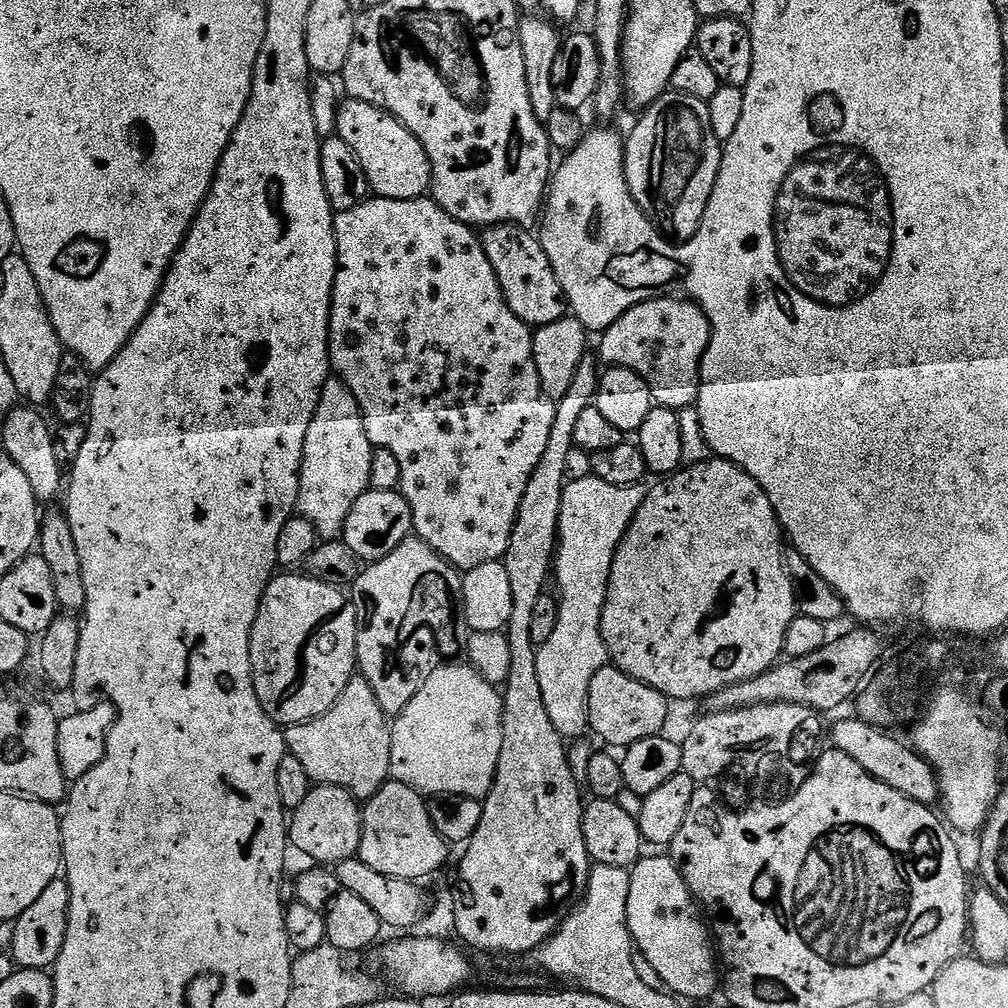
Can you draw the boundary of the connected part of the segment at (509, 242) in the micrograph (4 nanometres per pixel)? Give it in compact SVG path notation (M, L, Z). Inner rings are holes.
M494 224L485 232L488 233L482 236L484 253L498 280L500 293L513 315L533 329L563 320L566 315L564 291L539 239L529 229L515 224Z

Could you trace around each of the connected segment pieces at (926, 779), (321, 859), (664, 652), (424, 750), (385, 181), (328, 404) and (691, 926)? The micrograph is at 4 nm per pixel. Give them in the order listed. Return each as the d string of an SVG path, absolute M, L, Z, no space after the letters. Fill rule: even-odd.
M853 718L853 720L840 720L832 728L831 747L838 749L862 766L862 770L869 772L874 779L890 786L890 790L898 790L898 794L906 794L919 804L929 806L937 803L940 787L936 781L936 772L919 756L915 748L887 736L883 727L868 724L865 720Z
M316 784L306 794L302 806L298 806L290 816L290 844L304 856L309 856L309 861L320 866L335 866L343 860L351 860L359 853L360 835L362 834L362 808L355 796L342 790L338 786L329 784Z
M719 458L707 459L708 460L702 461L701 464L692 464L689 468L687 468L687 466L681 467L679 470L673 472L671 476L656 482L660 484L654 485L653 488L649 487L647 491L645 491L642 506L638 506L638 510L634 514L634 518L630 522L630 526L626 530L622 542L616 547L612 569L608 574L608 597L604 603L604 613L600 619L600 629L602 630L604 641L608 647L611 663L615 665L615 667L621 668L630 678L634 678L638 682L642 682L646 686L658 690L663 696L668 697L669 701L672 702L676 702L676 700L700 700L703 696L704 699L711 698L715 692L722 690L726 686L737 684L738 682L746 682L750 678L758 678L758 674L769 672L777 661L781 659L784 651L784 635L786 634L786 630L790 626L792 619L798 615L798 601L794 591L794 584L791 579L788 581L788 576L784 573L784 556L780 553L780 536L782 540L780 520L776 517L776 511L770 502L770 498L766 498L762 486L758 486L758 482L754 482L754 478L750 478L750 474L746 474L736 464L732 464L728 460L721 460Z
M444 662L441 668L429 671L414 698L410 698L406 707L391 721L390 776L428 798L465 796L483 801L498 770L504 701L501 693L477 674L468 662L456 663L460 662Z
M348 98L337 107L336 110L336 131L335 135L340 136L342 138L342 142L346 142L346 146L350 146L350 150L354 150L354 154L358 158L358 162L362 166L362 170L364 171L364 176L368 180L369 189L377 197L383 198L385 200L419 200L421 197L425 195L432 187L432 163L430 162L430 158L426 154L426 150L422 146L422 142L418 142L418 138L414 138L414 134L410 130L406 130L406 126L402 126L395 120L393 116L389 112L384 112L381 108L375 108L374 106L370 106L364 102L358 102L357 100Z
M330 378L325 382L324 388L320 392L320 401L314 410L314 418L310 422L310 430L306 430L304 457L300 463L300 489L298 490L298 502L296 503L296 512L299 513L303 519L309 520L312 523L313 527L316 528L316 535L321 541L335 540L343 533L346 514L350 514L350 506L354 506L354 502L358 502L358 498L362 498L362 494L369 491L369 472L373 451L372 443L368 441L368 435L364 429L364 415L360 413L360 407L354 398L354 394L350 394L348 387L344 385L339 378Z
M671 855L647 856L637 860L630 869L632 877L630 878L630 894L626 902L626 918L633 945L638 949L642 960L642 955L644 955L645 962L656 971L657 978L661 980L659 983L669 993L685 1001L686 999L704 1000L707 996L718 992L718 956L714 951L714 940L710 935L709 925L706 920L703 920L705 917L696 901L692 899L692 892L686 886L680 867Z

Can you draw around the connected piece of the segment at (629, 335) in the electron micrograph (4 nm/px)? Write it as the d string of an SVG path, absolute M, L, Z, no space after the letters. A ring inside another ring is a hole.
M661 298L634 304L599 337L605 365L637 372L659 407L691 409L700 389L700 360L712 337L712 328L701 309L683 298Z

